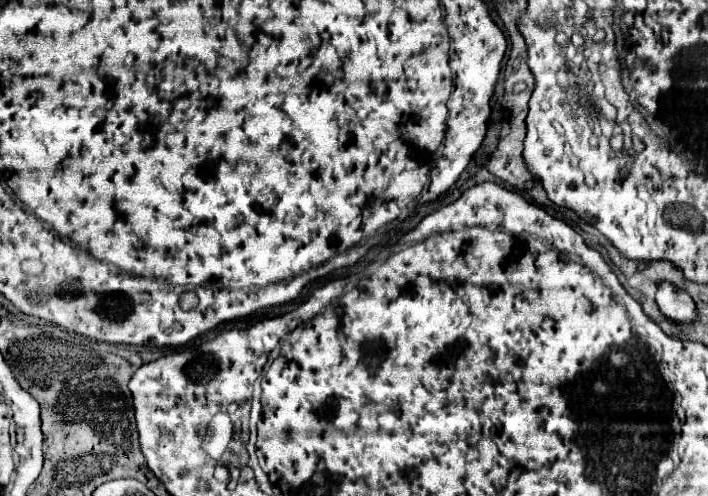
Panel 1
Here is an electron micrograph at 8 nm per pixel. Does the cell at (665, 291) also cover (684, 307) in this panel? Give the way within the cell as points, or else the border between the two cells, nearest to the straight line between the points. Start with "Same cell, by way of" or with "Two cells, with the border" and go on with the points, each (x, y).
Same cell, by way of (670, 305)

